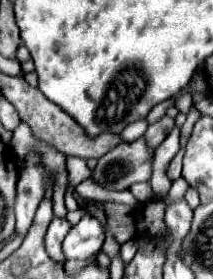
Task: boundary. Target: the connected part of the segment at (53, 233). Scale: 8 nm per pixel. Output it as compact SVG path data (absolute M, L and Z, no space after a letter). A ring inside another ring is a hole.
M53 219L51 221L47 235L45 235L45 247L47 247L47 253L53 261L59 261L59 263L65 261L61 243L63 243L65 235L69 233L69 229L71 229L71 223L67 219Z

